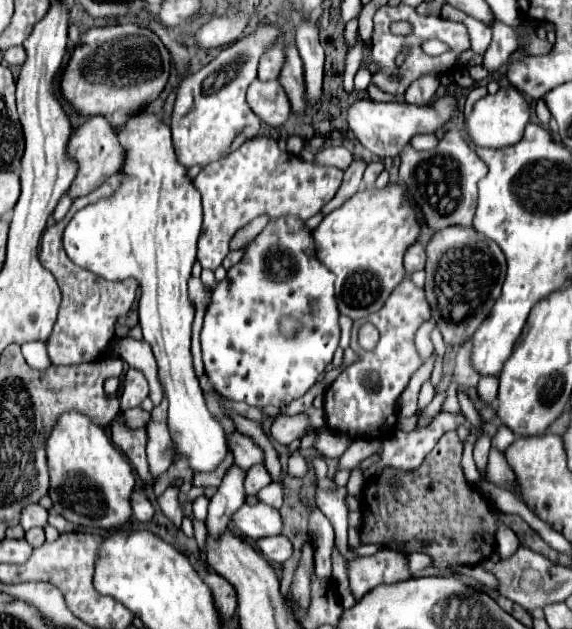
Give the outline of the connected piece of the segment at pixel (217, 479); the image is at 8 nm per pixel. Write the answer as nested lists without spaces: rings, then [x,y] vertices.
[[[227,445],[227,456],[224,459],[224,461],[219,465],[219,467],[216,469],[216,471],[213,471],[211,473],[195,473],[194,474],[194,486],[196,487],[209,487],[214,486],[218,487],[222,479],[224,477],[224,474],[226,470],[231,466],[234,462],[232,451],[230,450],[229,446]]]

